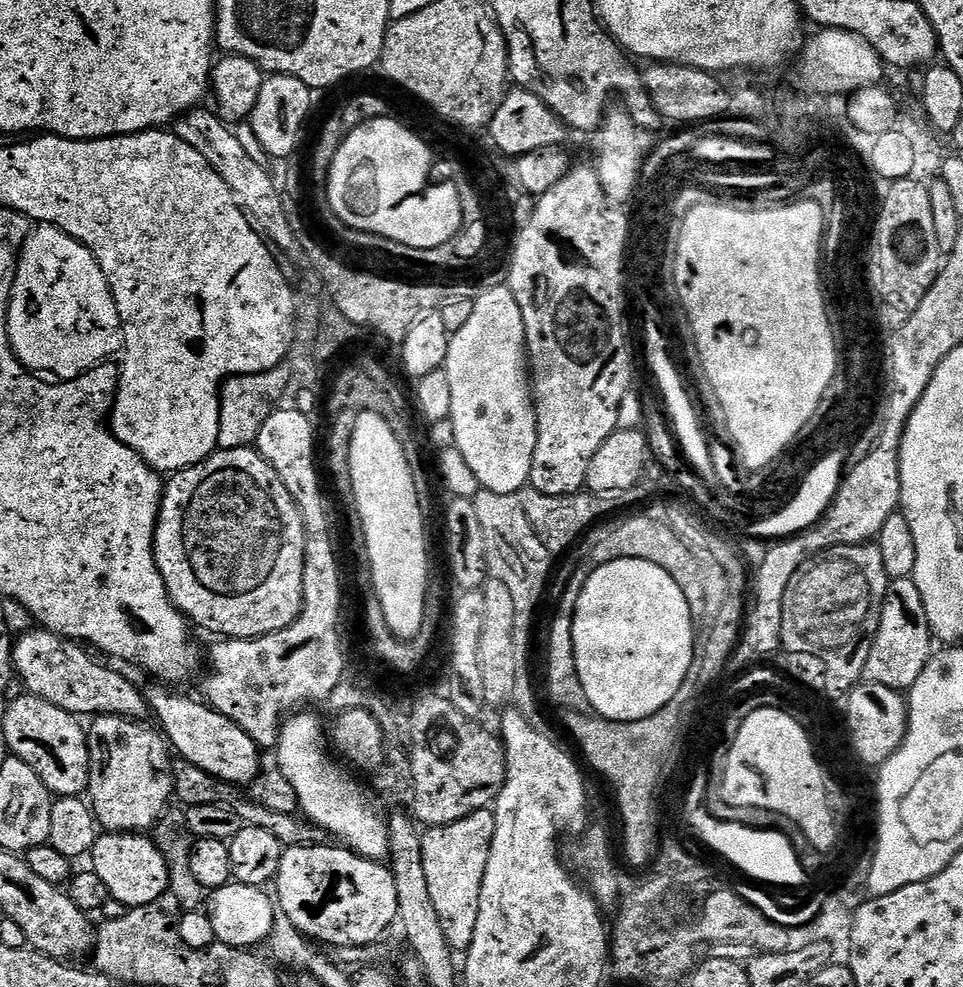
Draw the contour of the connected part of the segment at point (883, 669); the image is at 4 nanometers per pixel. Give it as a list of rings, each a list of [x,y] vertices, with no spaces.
[[[893,580],[884,595],[880,611],[878,634],[872,643],[870,658],[864,667],[867,683],[881,684],[887,688],[910,690],[914,682],[934,655],[932,627],[926,618],[926,606],[922,606],[922,594],[918,594],[915,580]]]

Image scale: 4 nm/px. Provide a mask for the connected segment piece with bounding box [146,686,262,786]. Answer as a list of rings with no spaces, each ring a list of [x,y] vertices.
[[[168,686],[156,687],[160,688],[147,689],[148,707],[154,720],[156,716],[159,731],[179,759],[200,767],[206,774],[228,784],[251,786],[256,783],[262,771],[262,750],[254,738],[250,738],[250,734],[238,726],[238,722],[226,718],[226,714],[216,711],[203,699],[191,700],[183,696],[180,690]]]

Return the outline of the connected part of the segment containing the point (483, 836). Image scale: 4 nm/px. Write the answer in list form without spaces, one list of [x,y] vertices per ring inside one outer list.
[[[487,807],[474,810],[450,825],[429,827],[423,833],[422,867],[426,869],[430,899],[438,913],[438,922],[442,922],[446,942],[460,954],[467,953],[474,942],[474,926],[478,926],[478,906],[482,902],[482,878],[494,842],[495,825],[495,811]]]

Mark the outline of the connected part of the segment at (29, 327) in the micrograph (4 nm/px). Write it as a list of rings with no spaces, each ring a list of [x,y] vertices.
[[[52,224],[33,227],[20,252],[12,296],[8,299],[8,337],[14,354],[29,372],[47,374],[57,381],[78,378],[91,368],[111,361],[112,355],[124,347],[124,327],[102,266],[98,266],[94,254],[82,242]]]

